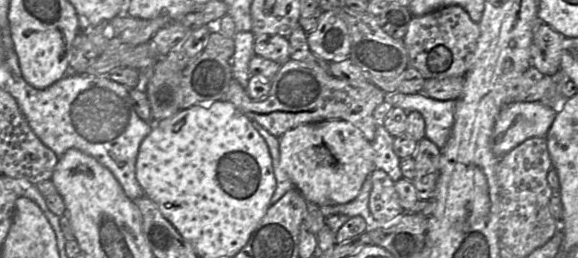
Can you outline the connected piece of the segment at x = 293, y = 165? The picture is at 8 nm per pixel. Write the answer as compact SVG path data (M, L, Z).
M344 120L302 124L279 137L280 165L307 202L318 206L346 204L360 193L374 167L372 144Z

